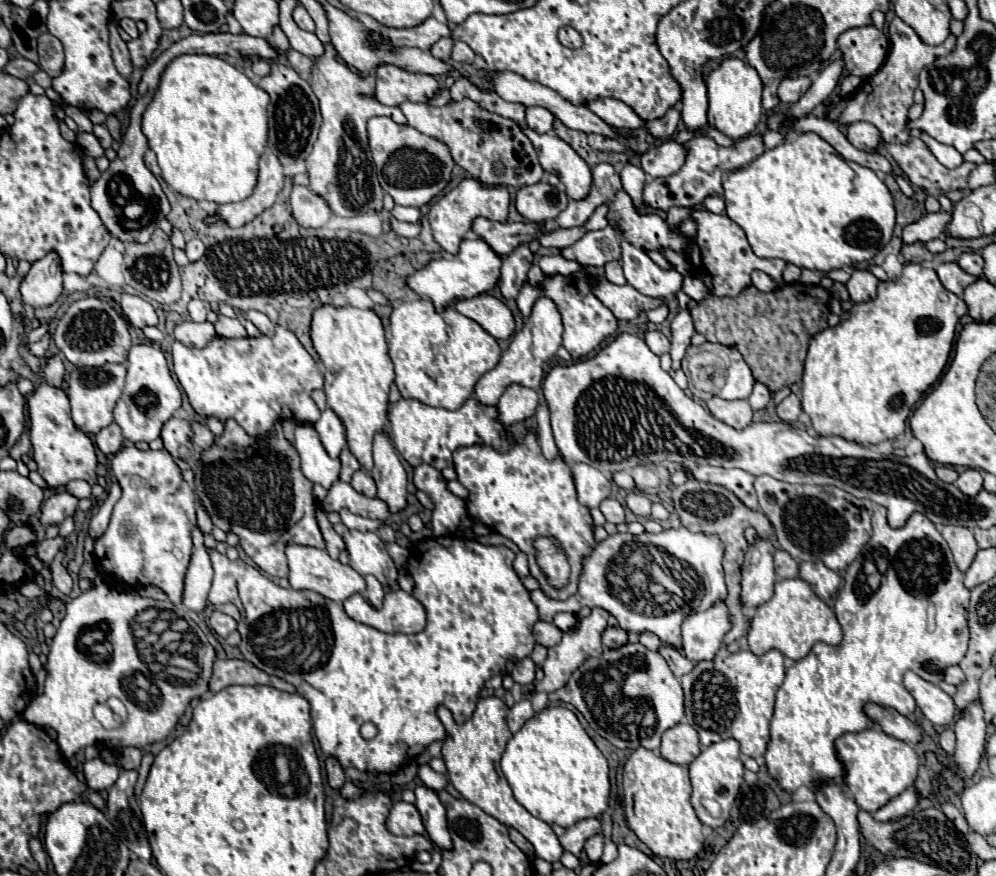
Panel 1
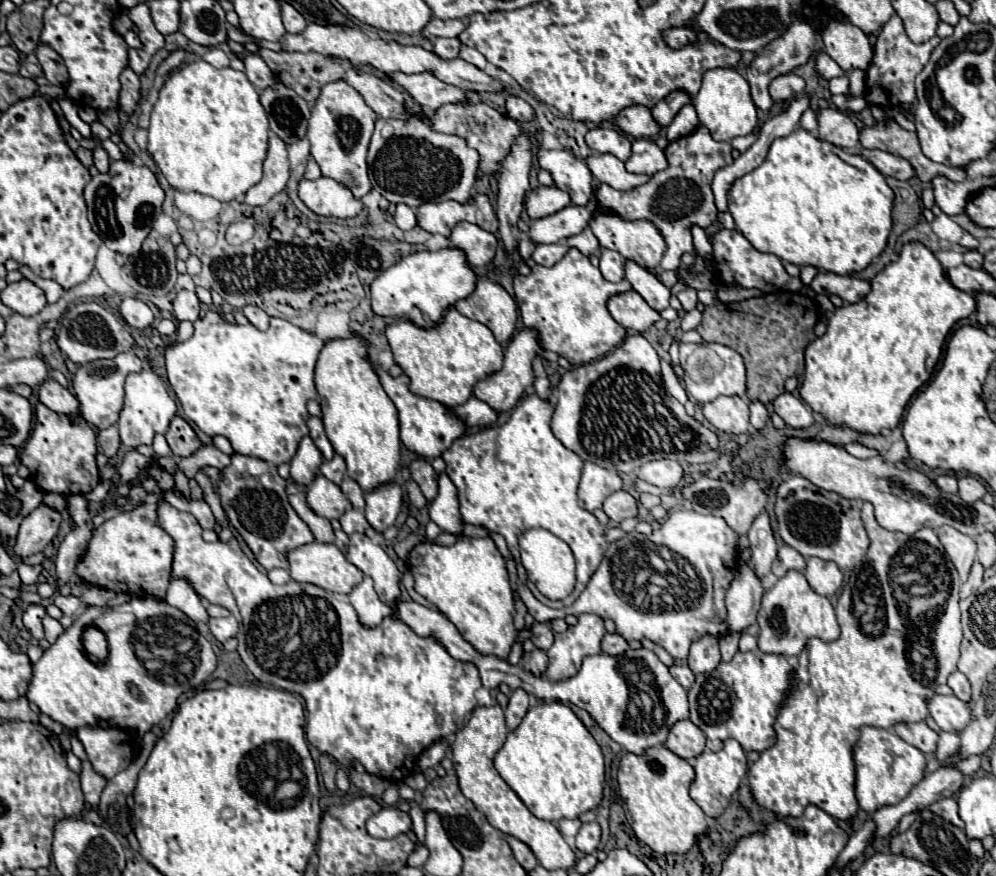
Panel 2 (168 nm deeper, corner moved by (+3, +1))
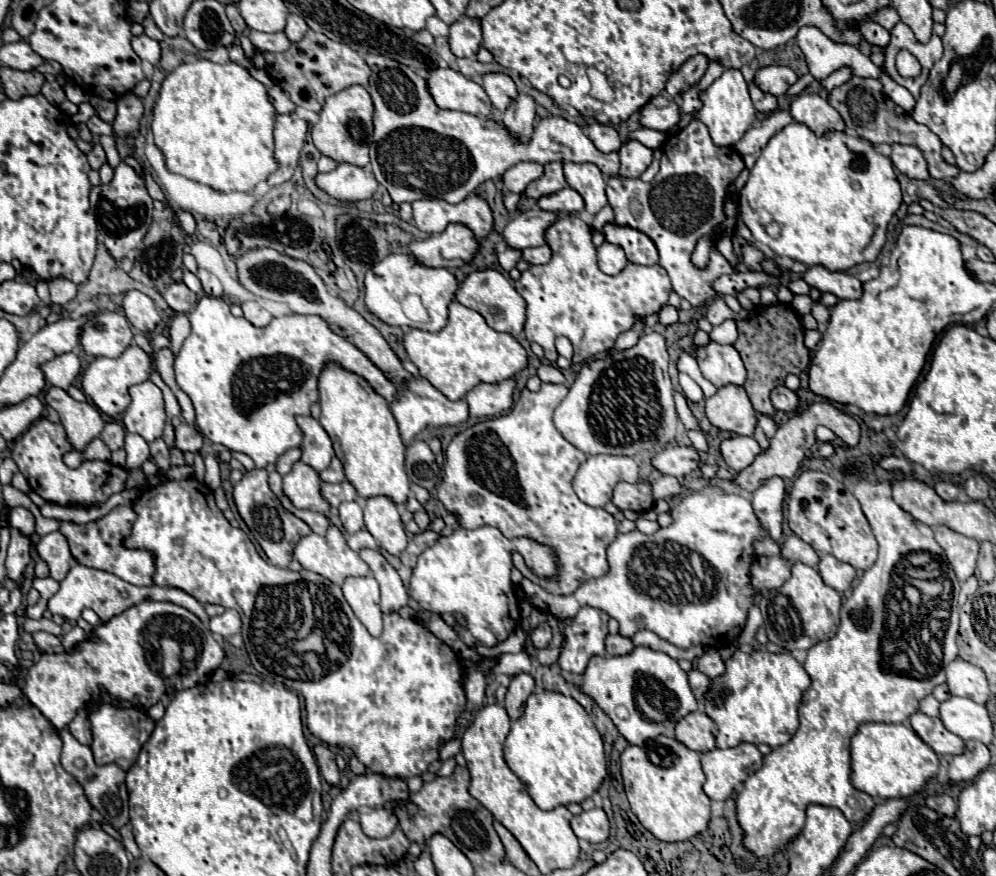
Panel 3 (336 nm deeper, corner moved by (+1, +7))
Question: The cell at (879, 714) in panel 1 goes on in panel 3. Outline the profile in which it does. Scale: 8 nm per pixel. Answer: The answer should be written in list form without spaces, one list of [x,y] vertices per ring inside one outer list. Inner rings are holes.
[[[916,711],[910,719],[908,719],[910,727],[914,729],[914,733],[928,745],[932,747],[938,755],[958,755],[964,749],[964,741],[960,737],[956,737],[954,733],[950,733],[940,719],[932,719],[926,717],[924,713]]]

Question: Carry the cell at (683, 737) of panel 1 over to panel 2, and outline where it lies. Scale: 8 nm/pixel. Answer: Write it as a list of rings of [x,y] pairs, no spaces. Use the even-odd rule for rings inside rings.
[[[684,719],[684,721],[678,721],[670,729],[666,747],[672,753],[676,753],[678,757],[690,761],[690,759],[698,757],[704,751],[704,747],[706,747],[706,735],[690,719]]]

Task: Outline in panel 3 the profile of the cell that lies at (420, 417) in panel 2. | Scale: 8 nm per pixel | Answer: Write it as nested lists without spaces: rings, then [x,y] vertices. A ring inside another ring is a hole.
[[[204,295],[196,309],[188,313],[188,319],[192,323],[192,331],[178,351],[174,371],[178,387],[190,397],[194,405],[198,415],[196,425],[212,443],[250,455],[260,469],[268,463],[276,463],[278,457],[288,449],[300,447],[302,433],[294,421],[296,415],[310,415],[312,403],[318,401],[318,375],[326,361],[336,361],[344,369],[364,377],[382,397],[386,397],[388,403],[396,401],[398,397],[396,383],[388,381],[382,369],[376,369],[376,365],[372,365],[372,361],[368,361],[368,357],[364,357],[356,345],[352,345],[346,337],[340,337],[322,317],[286,315],[272,319],[270,325],[258,329],[244,317],[234,317],[230,313],[230,305],[224,299]]]

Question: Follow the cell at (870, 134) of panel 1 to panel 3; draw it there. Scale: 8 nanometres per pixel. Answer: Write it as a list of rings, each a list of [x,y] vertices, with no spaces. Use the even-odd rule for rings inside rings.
[[[816,93],[798,95],[790,105],[790,113],[794,121],[808,125],[818,137],[828,131],[846,129],[844,119],[840,117],[840,113],[836,113],[836,109],[828,103],[824,95],[816,95]]]

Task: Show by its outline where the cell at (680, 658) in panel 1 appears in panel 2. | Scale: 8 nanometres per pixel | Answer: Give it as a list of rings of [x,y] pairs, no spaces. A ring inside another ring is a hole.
[[[676,663],[676,665],[670,667],[670,673],[674,675],[674,679],[676,679],[684,689],[690,689],[690,687],[694,685],[694,673],[692,673],[686,665]]]

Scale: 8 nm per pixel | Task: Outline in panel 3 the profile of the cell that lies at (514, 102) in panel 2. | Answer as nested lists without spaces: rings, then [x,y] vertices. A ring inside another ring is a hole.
[[[488,73],[482,79],[484,79],[482,87],[486,89],[494,107],[498,111],[508,109],[508,101],[512,101],[512,97],[516,97],[516,93],[518,93],[514,81],[504,73]]]

